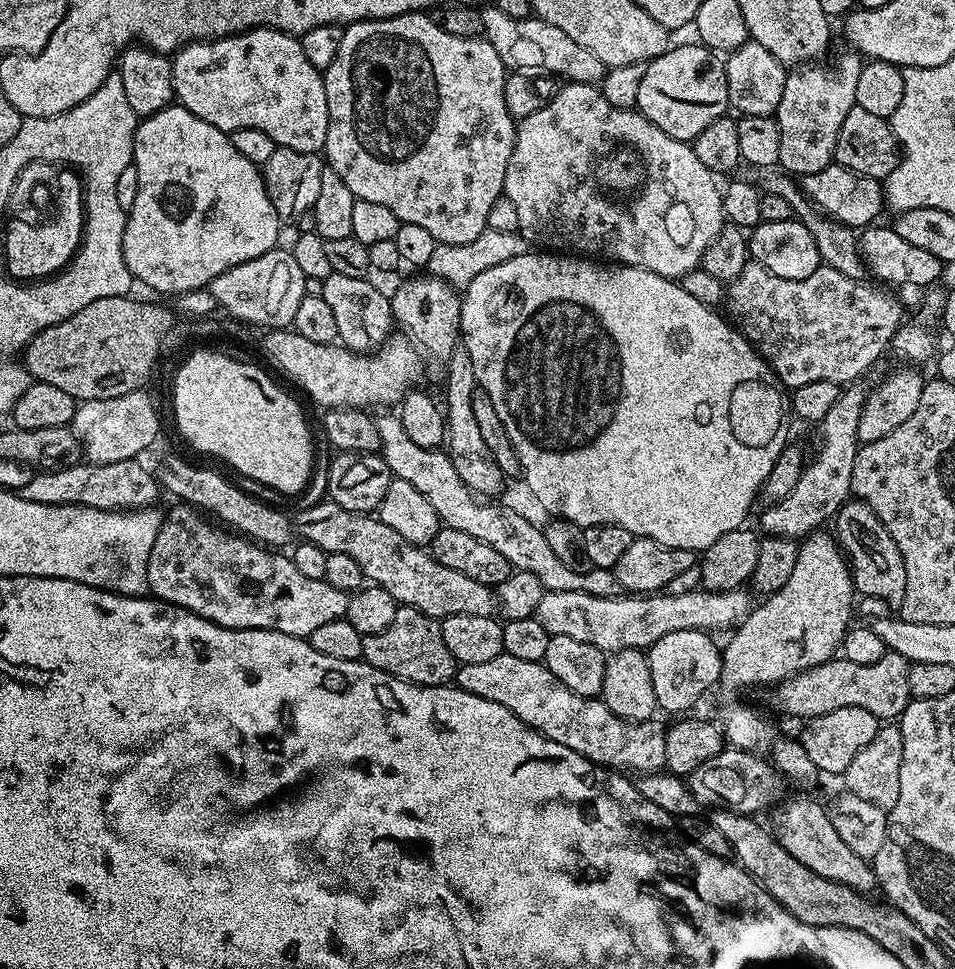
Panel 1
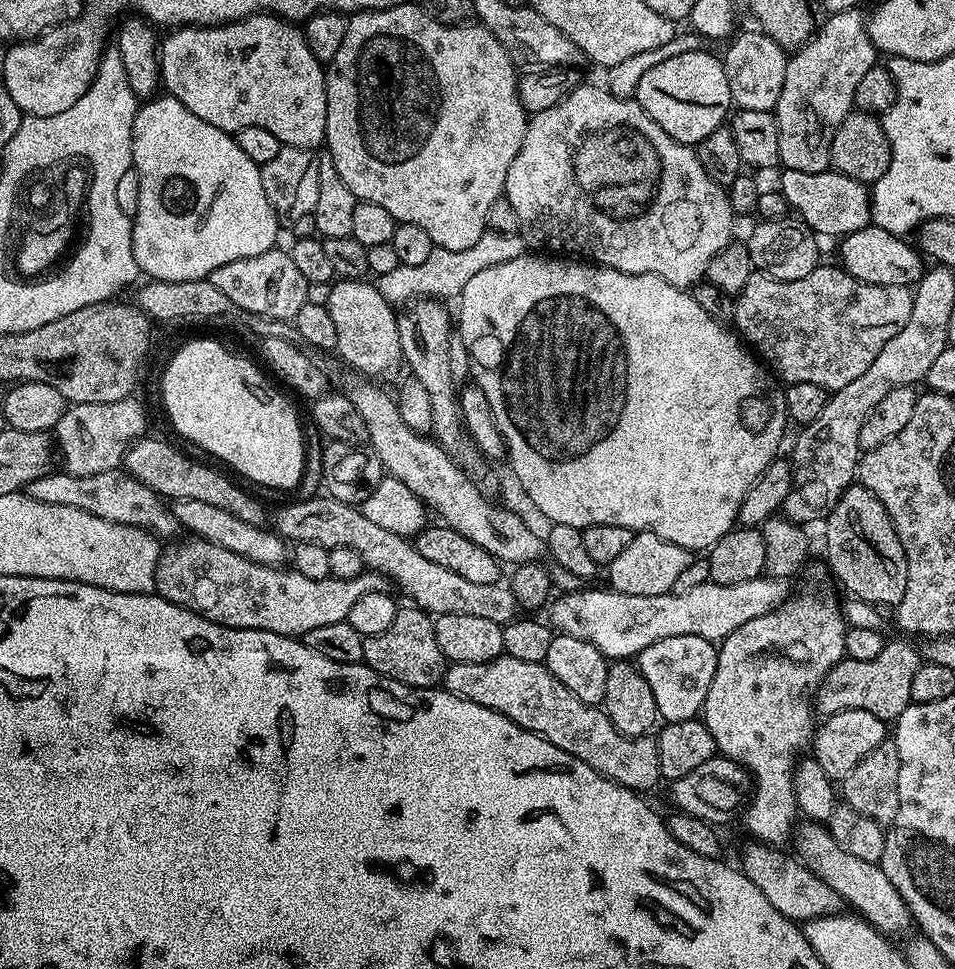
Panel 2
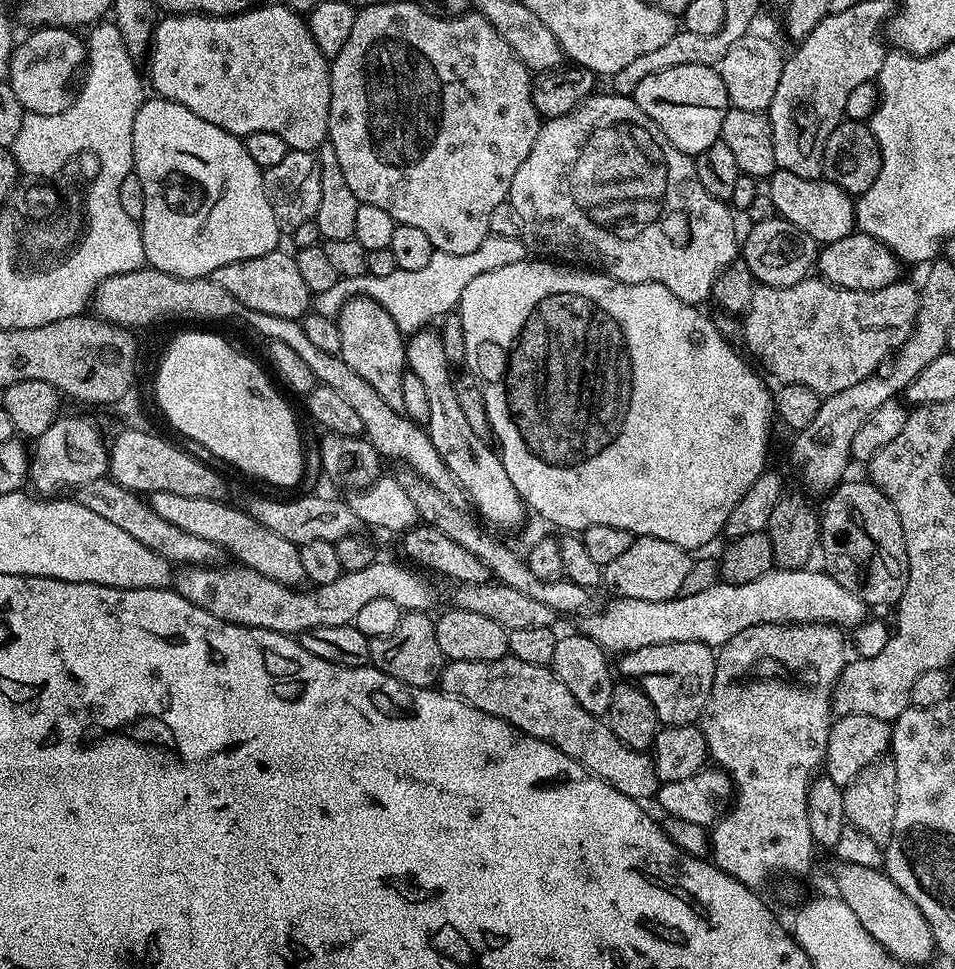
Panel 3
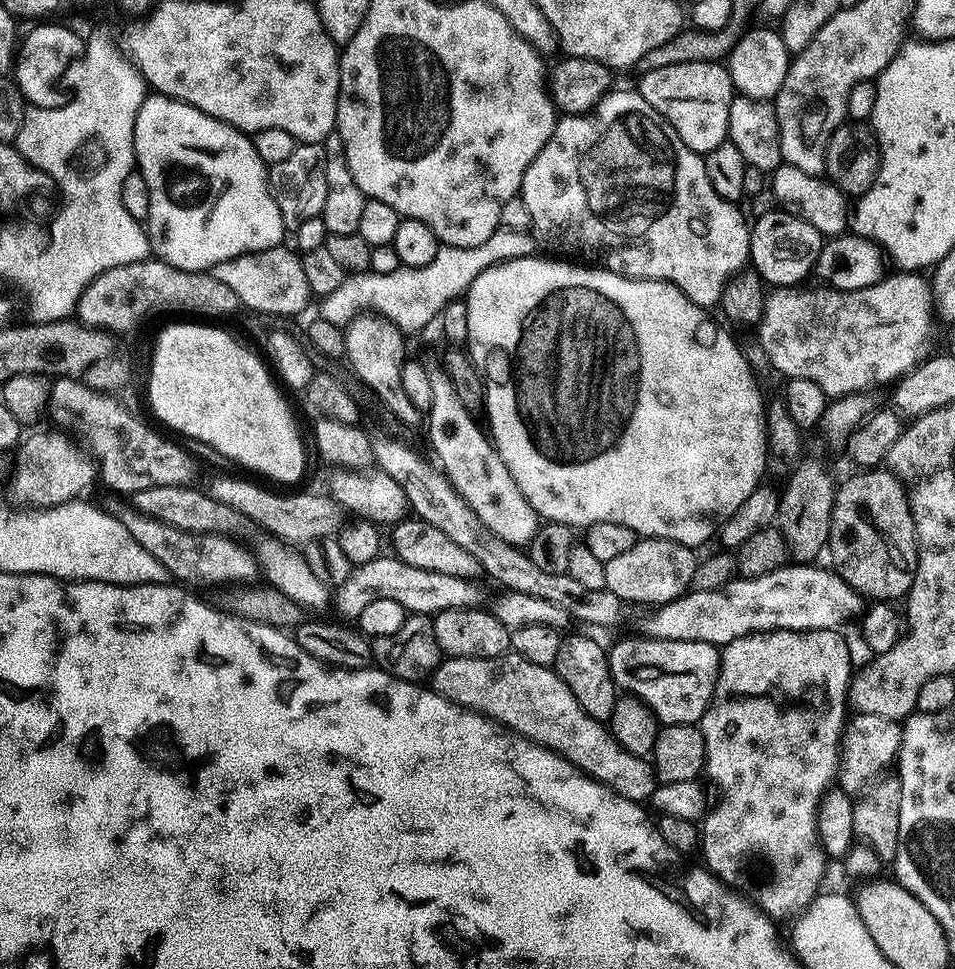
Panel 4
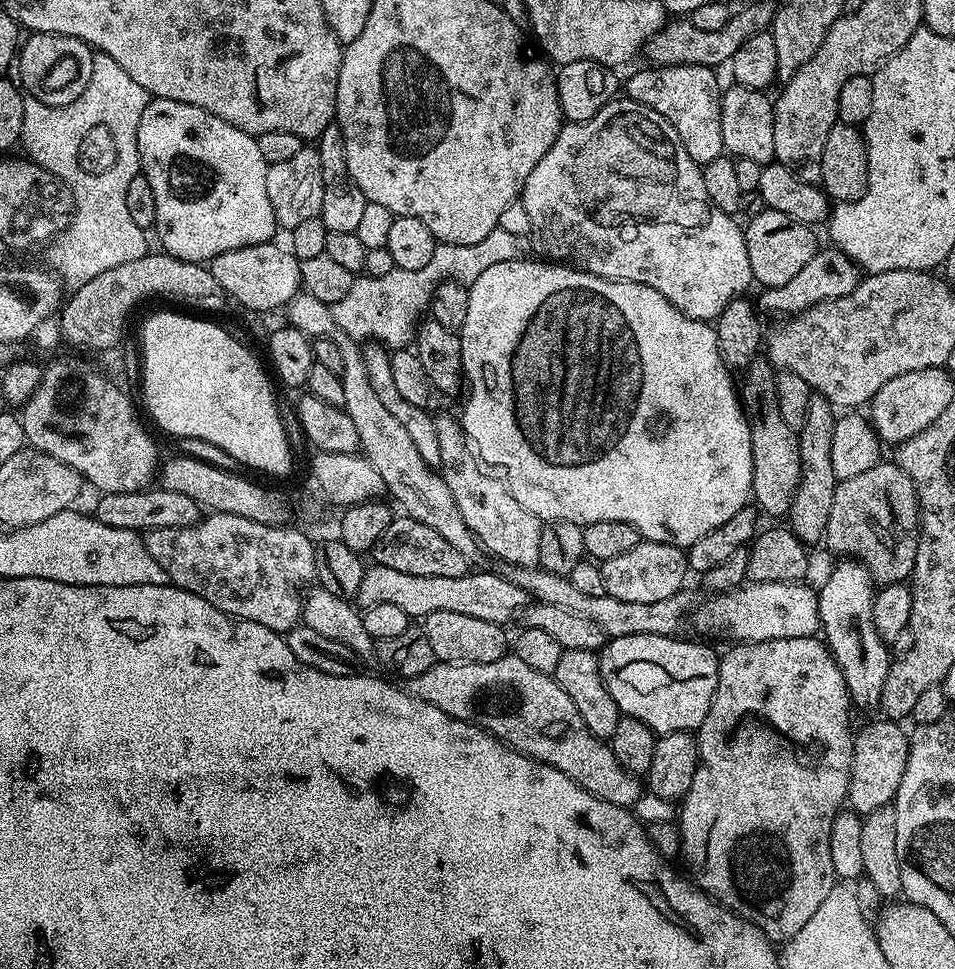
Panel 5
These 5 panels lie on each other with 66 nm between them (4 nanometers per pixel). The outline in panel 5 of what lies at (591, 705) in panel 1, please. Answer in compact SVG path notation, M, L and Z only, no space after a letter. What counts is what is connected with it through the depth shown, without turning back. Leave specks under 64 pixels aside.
M506 654L498 662L437 662L426 674L407 681L406 688L430 706L492 733L514 751L562 770L599 800L631 809L642 794L641 781L639 784L639 779L621 766L605 741L586 730L586 722L578 714L578 706L570 702L570 694L558 686L555 678L526 666L515 654Z

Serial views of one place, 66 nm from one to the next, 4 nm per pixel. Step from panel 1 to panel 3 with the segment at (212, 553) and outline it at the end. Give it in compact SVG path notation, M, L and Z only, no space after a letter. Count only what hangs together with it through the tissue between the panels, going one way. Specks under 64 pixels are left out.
M377 558L370 566L353 572L341 571L334 582L319 585L316 596L307 596L295 587L279 584L243 566L184 566L174 576L174 590L184 600L223 620L225 624L242 624L271 632L299 634L318 626L342 626L356 619L362 606L377 598L386 598L402 610L419 612L431 609L432 588L419 571L403 568L390 560Z

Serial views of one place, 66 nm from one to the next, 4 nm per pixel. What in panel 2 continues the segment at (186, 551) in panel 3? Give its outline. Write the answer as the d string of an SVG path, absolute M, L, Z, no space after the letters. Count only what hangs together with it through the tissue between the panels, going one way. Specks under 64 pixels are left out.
M52 470L48 475L27 484L26 492L38 502L54 506L74 506L98 518L106 518L106 522L143 528L153 534L159 533L159 528L163 526L164 512L166 516L166 508L160 505L163 504L161 497L123 470L89 476L71 476L66 471Z

